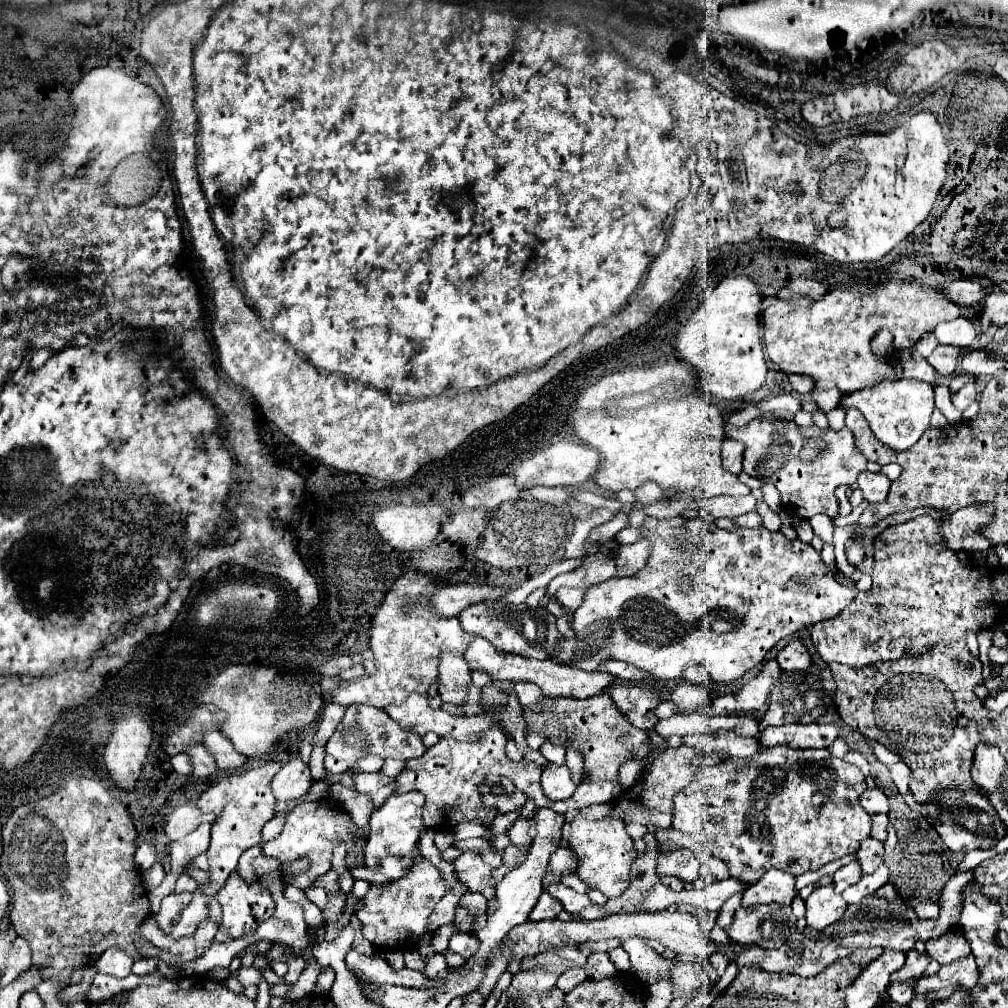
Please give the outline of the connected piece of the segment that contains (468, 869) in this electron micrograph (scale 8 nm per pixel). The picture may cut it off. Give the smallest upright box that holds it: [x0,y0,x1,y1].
[453,851,493,899]

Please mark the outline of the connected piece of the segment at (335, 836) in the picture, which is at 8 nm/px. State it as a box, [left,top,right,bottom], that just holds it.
[263,799,363,889]

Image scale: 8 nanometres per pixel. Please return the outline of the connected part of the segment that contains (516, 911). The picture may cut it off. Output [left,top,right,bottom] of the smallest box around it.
[471,809,565,997]

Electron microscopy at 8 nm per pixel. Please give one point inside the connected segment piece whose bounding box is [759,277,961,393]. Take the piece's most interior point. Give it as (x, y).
(830, 338)

